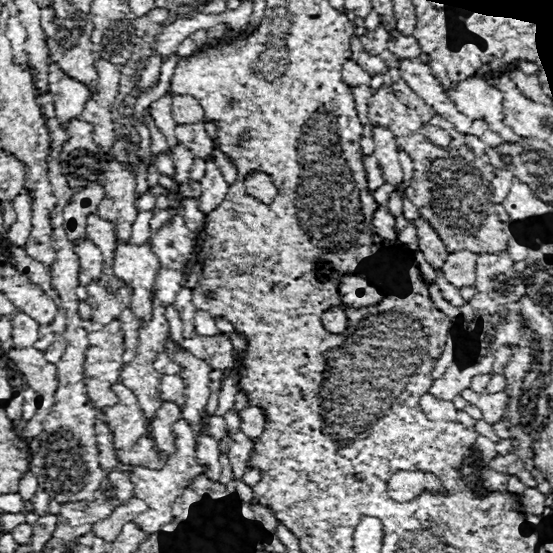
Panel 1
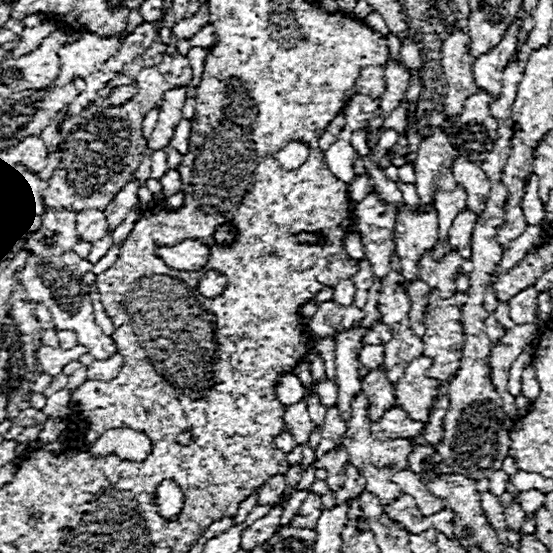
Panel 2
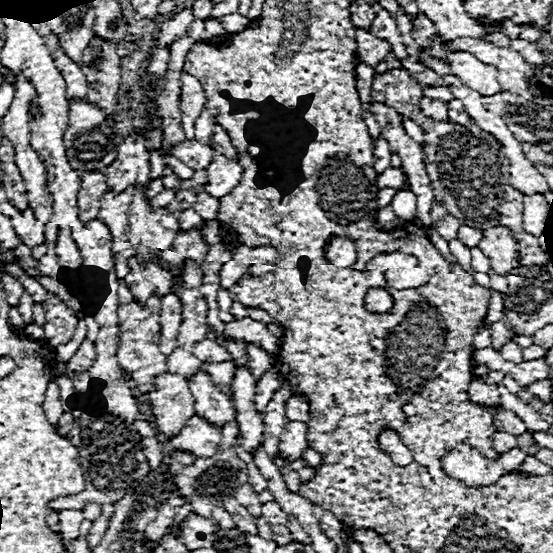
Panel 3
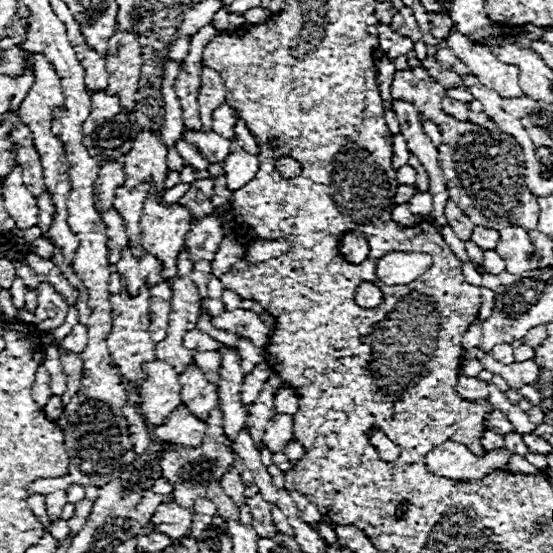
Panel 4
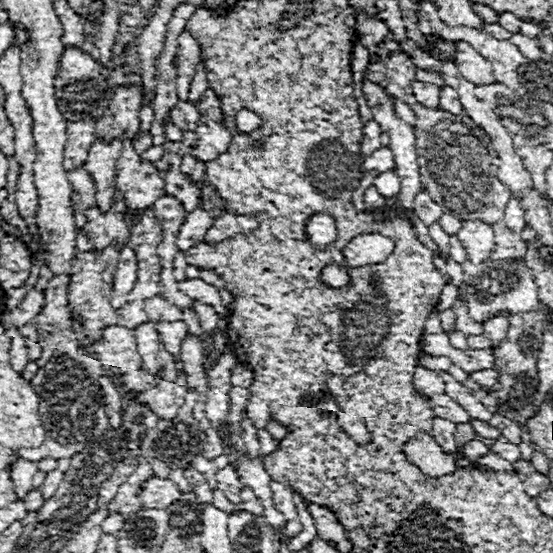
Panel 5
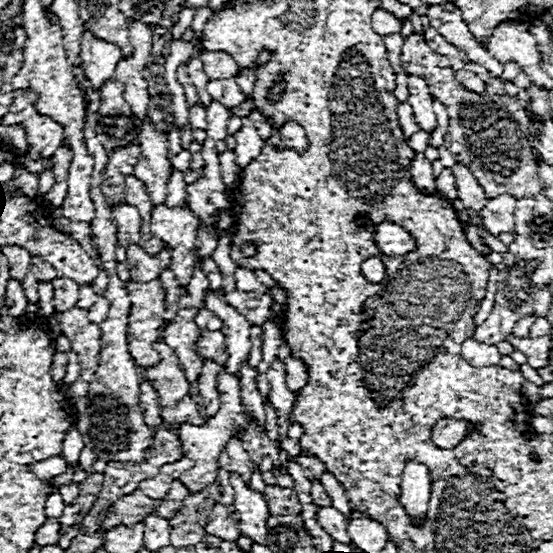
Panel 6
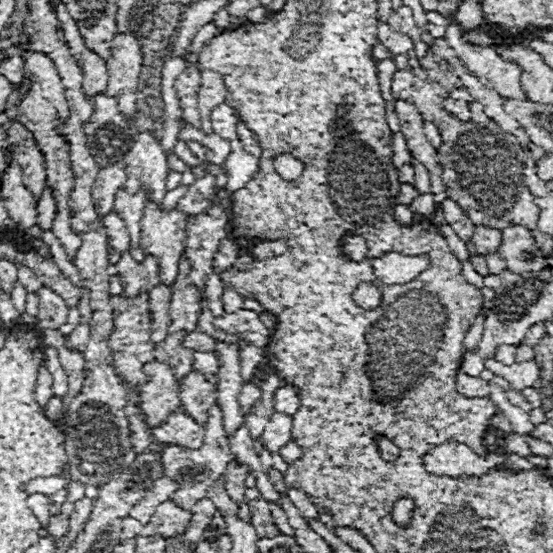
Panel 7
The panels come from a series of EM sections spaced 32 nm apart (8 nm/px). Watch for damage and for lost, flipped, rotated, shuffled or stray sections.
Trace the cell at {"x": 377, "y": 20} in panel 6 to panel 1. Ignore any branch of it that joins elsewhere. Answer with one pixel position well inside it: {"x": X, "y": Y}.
{"x": 353, "y": 74}

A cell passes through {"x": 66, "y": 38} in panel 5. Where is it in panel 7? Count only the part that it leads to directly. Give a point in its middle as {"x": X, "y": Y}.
{"x": 95, "y": 72}

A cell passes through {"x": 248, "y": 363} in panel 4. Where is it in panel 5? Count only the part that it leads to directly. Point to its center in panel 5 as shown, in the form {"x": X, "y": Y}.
{"x": 208, "y": 317}

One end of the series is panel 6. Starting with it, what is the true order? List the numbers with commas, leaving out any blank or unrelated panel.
6, 1, 2, 7, 4, 3, 5

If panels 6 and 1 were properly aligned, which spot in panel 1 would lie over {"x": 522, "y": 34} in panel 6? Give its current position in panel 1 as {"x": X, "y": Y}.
{"x": 491, "y": 90}

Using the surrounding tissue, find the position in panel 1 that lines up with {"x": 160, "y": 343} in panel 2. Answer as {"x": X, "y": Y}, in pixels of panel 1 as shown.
{"x": 384, "y": 383}

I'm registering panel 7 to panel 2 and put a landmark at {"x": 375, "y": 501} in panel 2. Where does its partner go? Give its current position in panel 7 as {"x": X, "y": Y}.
{"x": 197, "y": 509}

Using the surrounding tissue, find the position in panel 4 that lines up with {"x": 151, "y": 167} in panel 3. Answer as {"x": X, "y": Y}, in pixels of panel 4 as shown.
{"x": 168, "y": 157}

